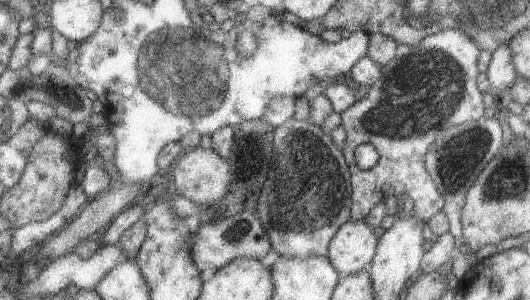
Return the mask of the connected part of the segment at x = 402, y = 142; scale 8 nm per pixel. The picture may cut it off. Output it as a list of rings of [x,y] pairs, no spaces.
[[[438,31],[414,47],[398,45],[392,61],[382,67],[382,77],[362,99],[340,113],[340,127],[346,133],[342,151],[346,151],[350,167],[356,167],[354,151],[358,145],[368,143],[378,153],[374,167],[366,171],[354,169],[354,175],[350,175],[350,187],[354,187],[354,221],[364,221],[366,215],[388,197],[414,201],[414,211],[418,215],[422,213],[424,223],[428,223],[432,215],[442,213],[442,195],[426,199],[430,197],[432,181],[424,169],[424,159],[430,155],[438,135],[454,131],[454,127],[462,123],[482,119],[482,93],[474,83],[478,75],[474,65],[478,53],[478,47],[460,31]]]

